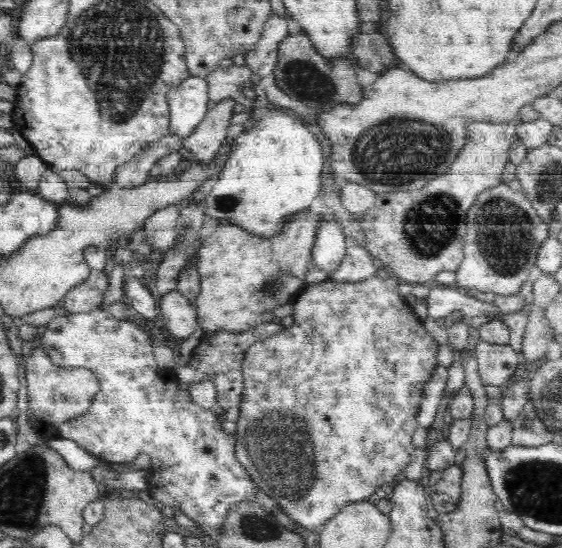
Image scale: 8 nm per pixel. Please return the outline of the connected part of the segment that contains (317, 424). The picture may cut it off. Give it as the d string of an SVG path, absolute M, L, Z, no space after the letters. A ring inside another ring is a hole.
M374 276L360 282L338 282L327 278L325 281L307 285L290 304L293 309L294 324L278 334L252 344L245 354L241 366L244 390L238 406L240 414L236 420L236 461L242 465L256 486L278 502L282 512L292 518L292 522L297 523L298 530L321 529L326 521L334 518L342 510L344 505L374 499L376 488L397 482L410 462L410 456L415 448L412 445L412 438L417 428L415 418L420 408L424 387L439 365L439 345L426 331L423 322L413 312L412 306L398 292L400 282L396 277L382 279Z

